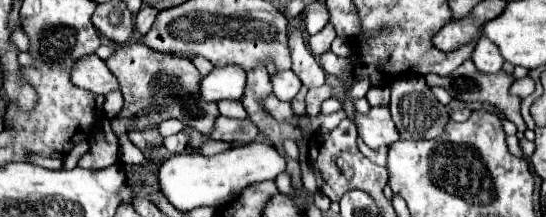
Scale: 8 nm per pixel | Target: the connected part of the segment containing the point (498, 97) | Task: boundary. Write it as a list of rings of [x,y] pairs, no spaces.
[[[466,60],[466,62],[454,72],[454,80],[452,80],[450,76],[436,76],[436,74],[428,74],[428,76],[426,76],[426,84],[428,84],[428,86],[442,86],[442,88],[448,90],[450,96],[456,98],[456,100],[462,100],[462,102],[466,102],[466,104],[468,104],[468,102],[490,102],[490,104],[494,104],[498,110],[504,112],[504,116],[506,116],[510,122],[516,124],[516,128],[518,128],[520,132],[524,132],[524,130],[526,130],[526,124],[524,124],[522,116],[520,116],[520,98],[508,94],[508,88],[510,88],[512,82],[514,82],[514,78],[508,76],[506,72],[498,72],[498,74],[484,74],[484,72],[480,72],[480,70],[474,66],[472,60]]]

